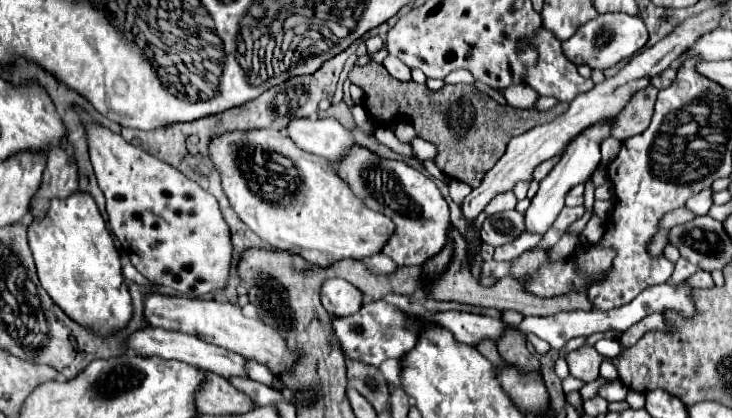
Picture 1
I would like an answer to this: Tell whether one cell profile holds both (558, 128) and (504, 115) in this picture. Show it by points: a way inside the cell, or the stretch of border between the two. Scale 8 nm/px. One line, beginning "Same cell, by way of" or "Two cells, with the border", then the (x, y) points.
Two cells, with the border (492, 169), (505, 154), (507, 145), (513, 137), (522, 135), (541, 123), (550, 123), (558, 114), (566, 112), (570, 102)

